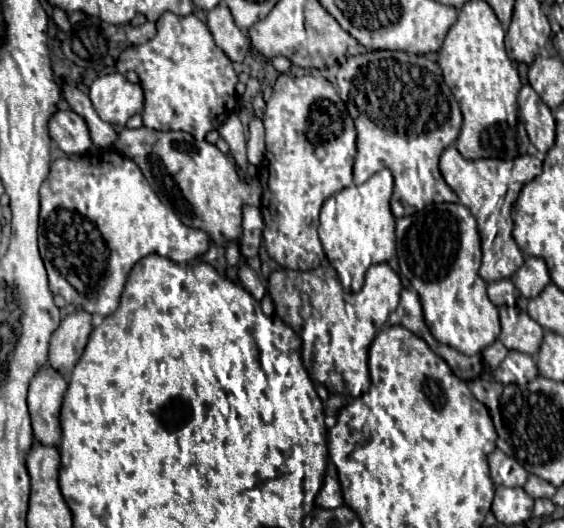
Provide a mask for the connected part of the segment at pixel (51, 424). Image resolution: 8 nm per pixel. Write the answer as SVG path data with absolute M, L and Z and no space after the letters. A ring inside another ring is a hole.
M49 364L41 366L29 384L29 414L33 422L35 440L47 446L57 446L61 440L59 410L67 382Z

